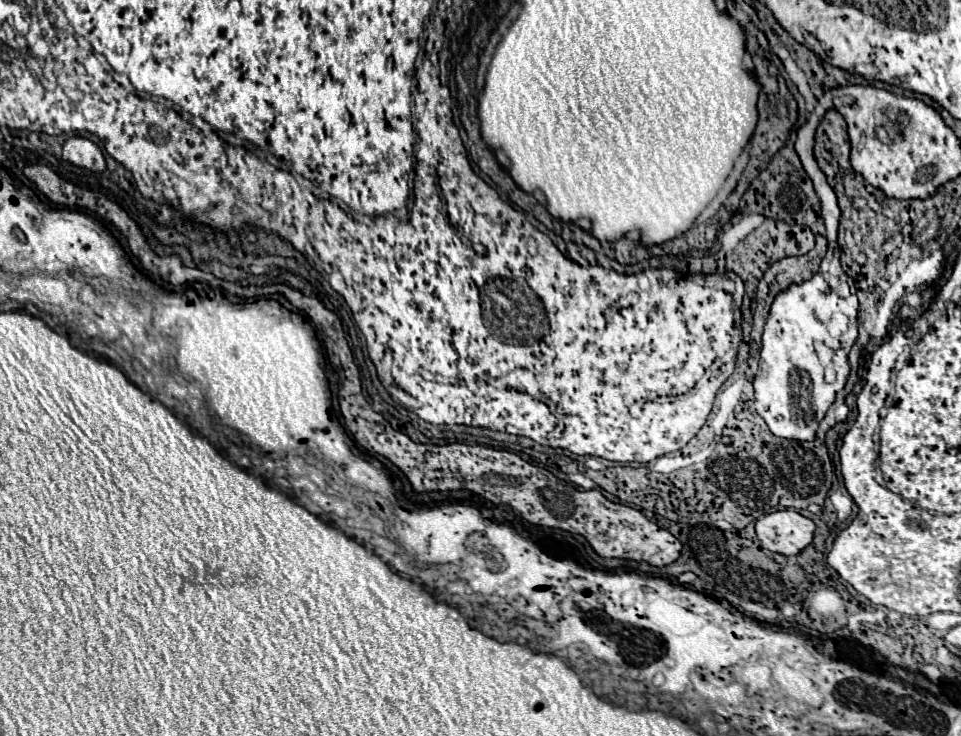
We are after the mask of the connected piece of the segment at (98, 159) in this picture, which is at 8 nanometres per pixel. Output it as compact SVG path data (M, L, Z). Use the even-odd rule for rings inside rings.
M72 136L64 142L62 158L78 168L86 168L90 172L104 172L106 162L102 156L102 150L88 138Z

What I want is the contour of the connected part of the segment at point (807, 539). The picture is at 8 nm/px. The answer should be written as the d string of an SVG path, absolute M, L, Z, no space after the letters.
M778 510L756 522L756 534L762 548L782 554L800 554L814 538L814 522L796 510Z

